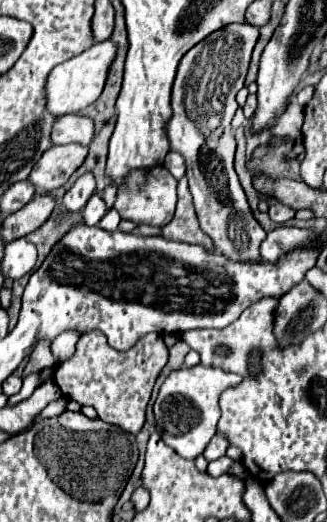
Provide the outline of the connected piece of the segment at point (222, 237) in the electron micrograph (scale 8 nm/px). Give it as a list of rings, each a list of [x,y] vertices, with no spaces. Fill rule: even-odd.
[[[231,23],[191,47],[183,55],[173,81],[173,115],[165,127],[171,149],[185,157],[199,227],[213,239],[215,249],[231,261],[261,261],[259,243],[265,239],[265,231],[255,221],[233,169],[235,137],[231,131],[231,119],[239,107],[235,97],[243,87],[257,39],[257,27]]]

